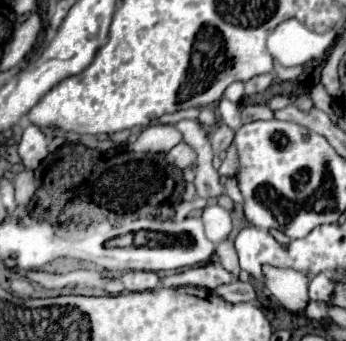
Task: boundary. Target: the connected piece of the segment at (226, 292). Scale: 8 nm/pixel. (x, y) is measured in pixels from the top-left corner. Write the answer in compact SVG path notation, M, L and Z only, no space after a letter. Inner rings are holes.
M234 279L228 285L220 285L218 289L214 289L214 293L220 295L222 299L230 301L230 303L242 303L242 301L256 303L256 289L254 289L254 285L252 283L242 283L238 279Z

